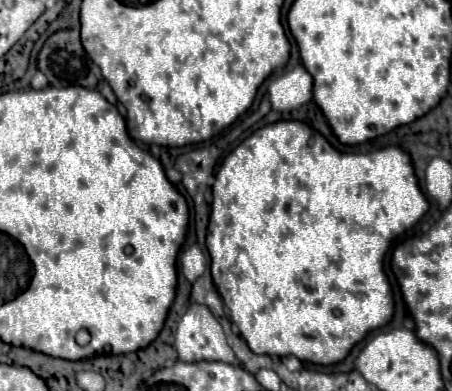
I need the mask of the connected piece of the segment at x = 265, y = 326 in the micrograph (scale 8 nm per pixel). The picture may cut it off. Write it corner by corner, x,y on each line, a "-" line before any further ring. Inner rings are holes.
278,121
266,125
244,139
220,165
216,173
216,181
212,185
212,211
210,211
210,225
206,247
212,259
212,279
222,295
224,303
230,309
232,323
238,325
240,335
246,339
248,347
258,355
276,355
288,357
294,355
300,361
316,363
316,365
334,365
348,357
352,347
360,343
370,331
380,329
390,323
394,315
394,293
390,279
384,271
384,257
394,245
394,241
412,229
422,215
428,211
430,203
418,185
418,177
414,173
414,163
408,151
402,147
384,147
372,153
342,153
334,149
326,137
314,131
310,125
302,121

